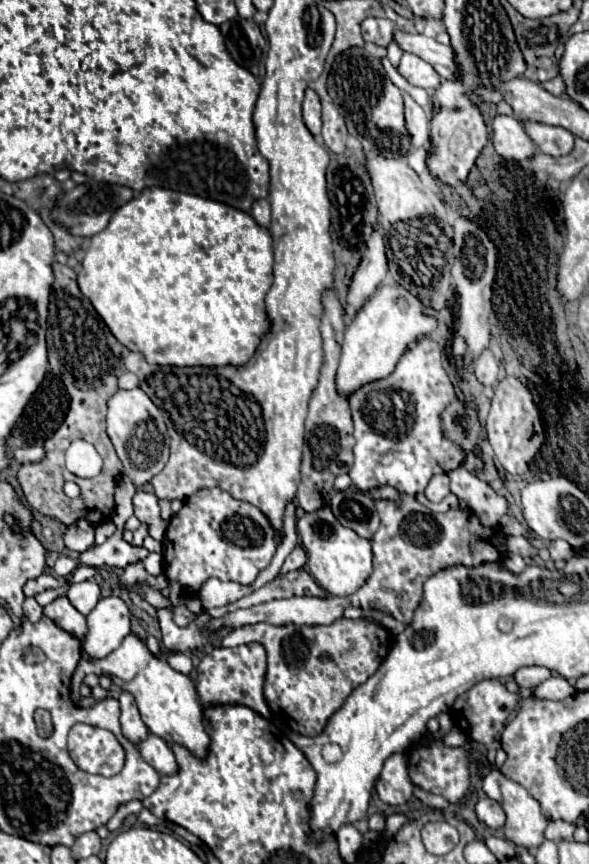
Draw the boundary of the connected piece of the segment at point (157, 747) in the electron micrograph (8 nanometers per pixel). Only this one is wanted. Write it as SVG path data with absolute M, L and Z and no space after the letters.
M148 733L148 737L138 743L138 751L142 759L150 763L160 775L172 775L178 769L172 749L166 745L164 739L156 737L154 733Z

